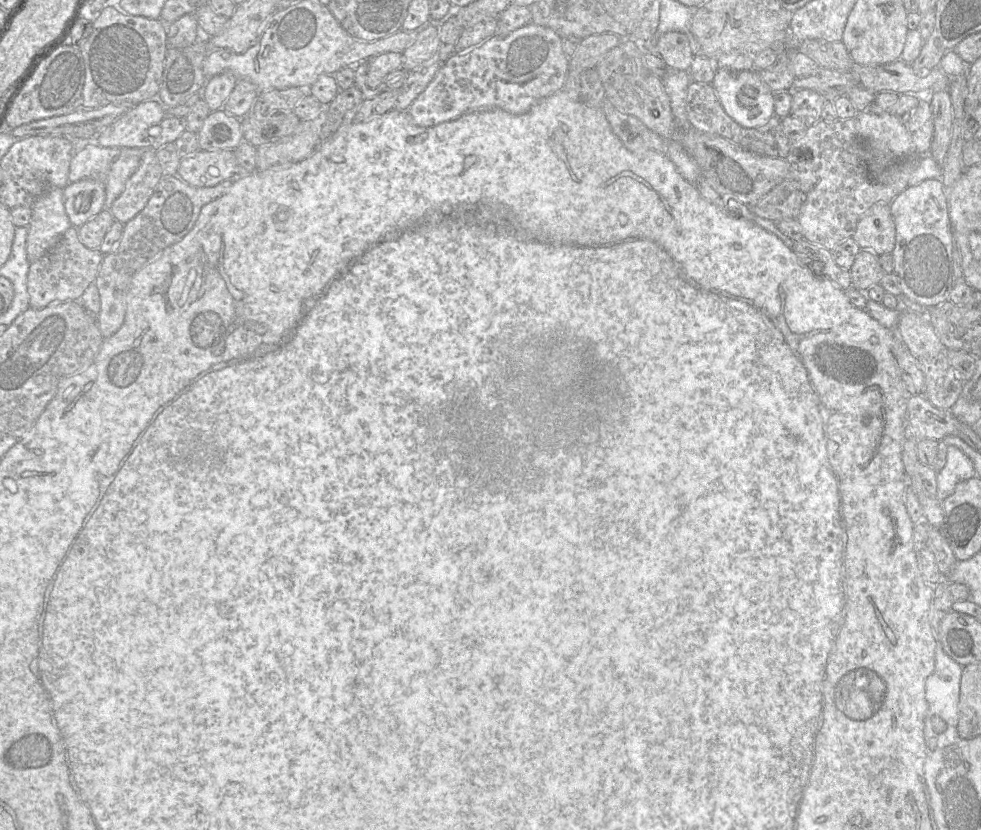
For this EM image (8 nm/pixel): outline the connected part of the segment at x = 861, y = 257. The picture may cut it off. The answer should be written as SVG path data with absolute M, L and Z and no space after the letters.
M860 249L852 267L849 270L852 278L852 288L866 291L875 284L879 284L885 272L882 269L879 256L869 250Z

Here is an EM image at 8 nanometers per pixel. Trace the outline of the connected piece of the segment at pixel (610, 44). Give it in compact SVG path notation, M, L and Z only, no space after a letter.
M614 33L594 34L582 39L569 61L570 71L595 68L600 59L621 43L623 38Z

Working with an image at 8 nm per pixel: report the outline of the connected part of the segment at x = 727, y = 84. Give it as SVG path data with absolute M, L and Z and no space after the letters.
M717 69L712 86L727 115L742 127L756 128L763 126L775 114L774 92L761 79L759 70L733 72Z

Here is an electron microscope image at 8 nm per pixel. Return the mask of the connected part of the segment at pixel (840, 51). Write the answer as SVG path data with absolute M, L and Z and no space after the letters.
M806 40L801 42L795 50L807 55L820 67L826 69L849 72L854 63L842 41Z

